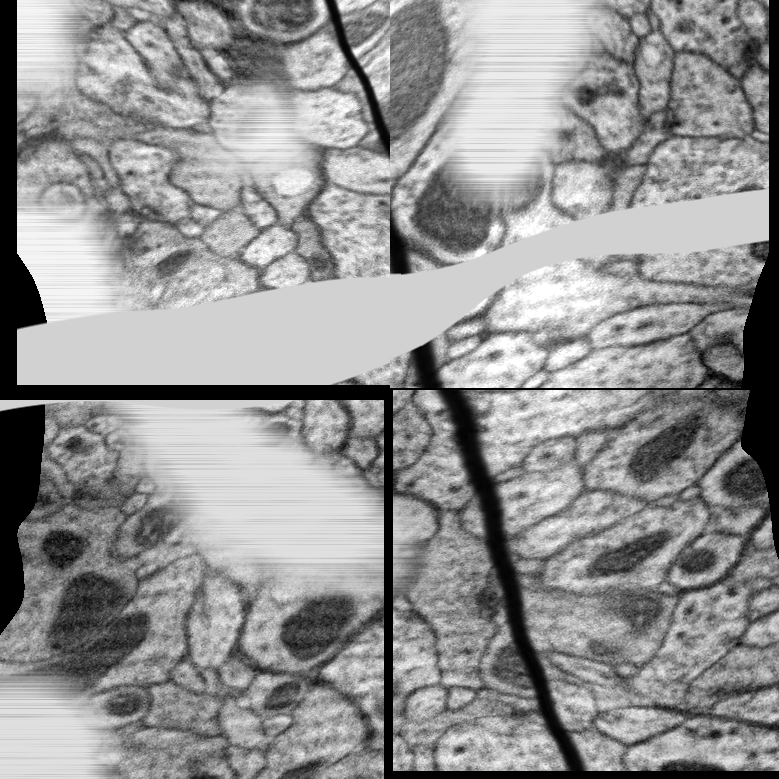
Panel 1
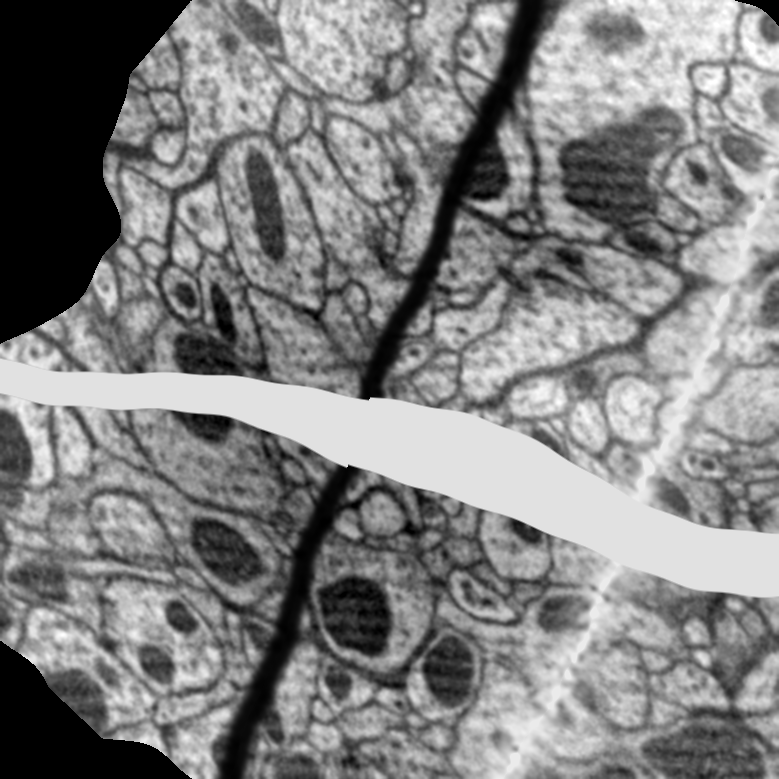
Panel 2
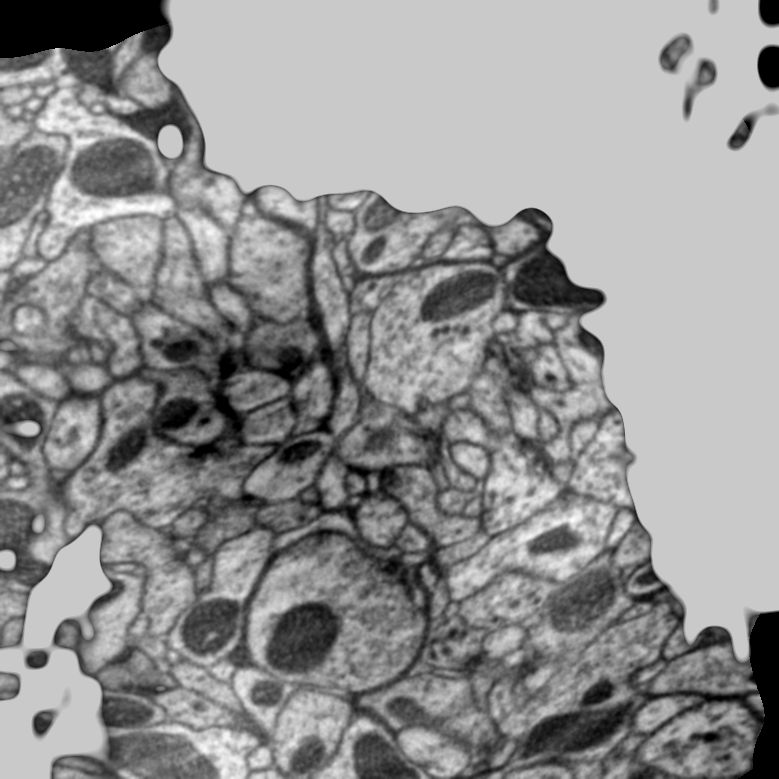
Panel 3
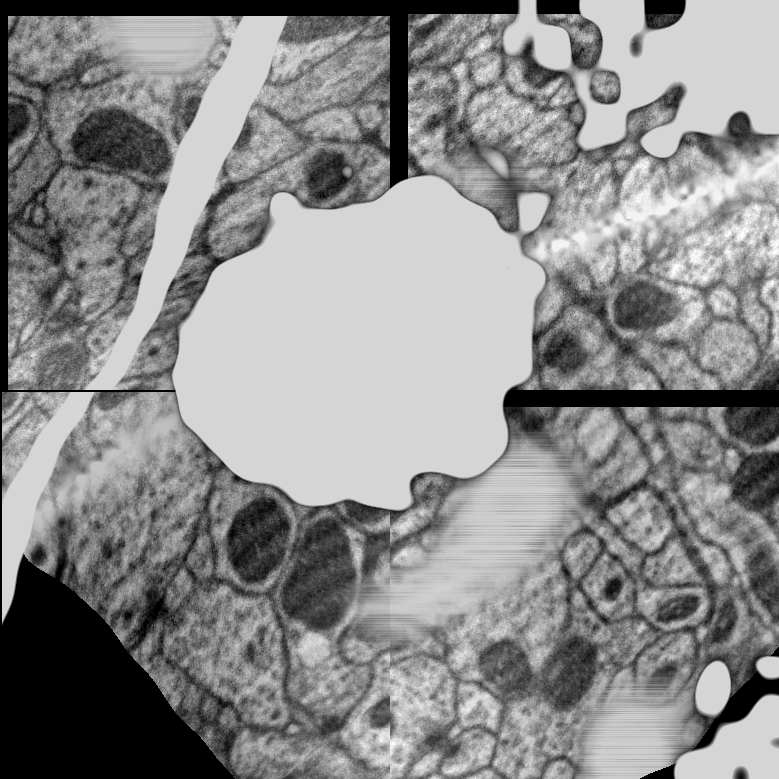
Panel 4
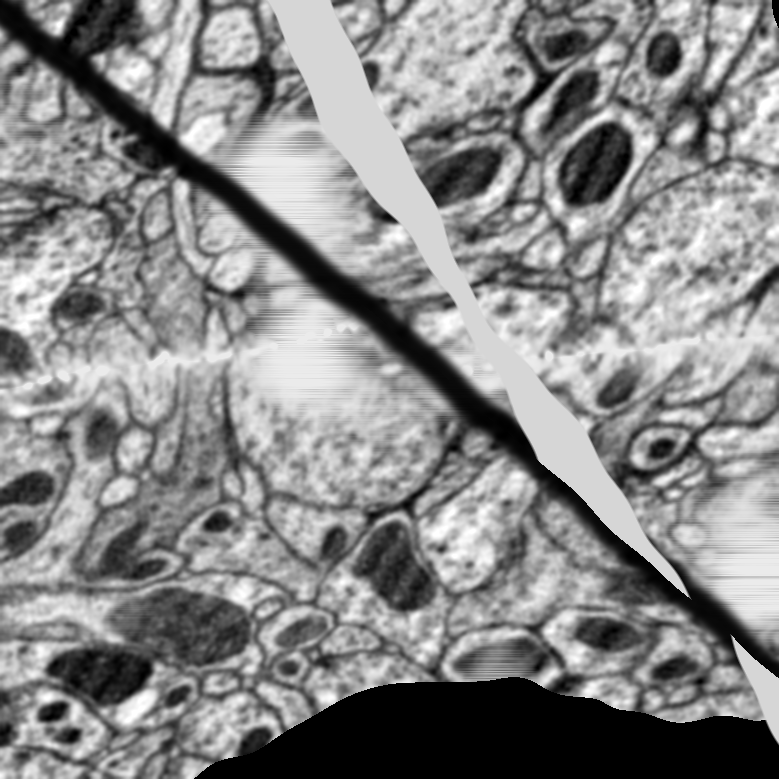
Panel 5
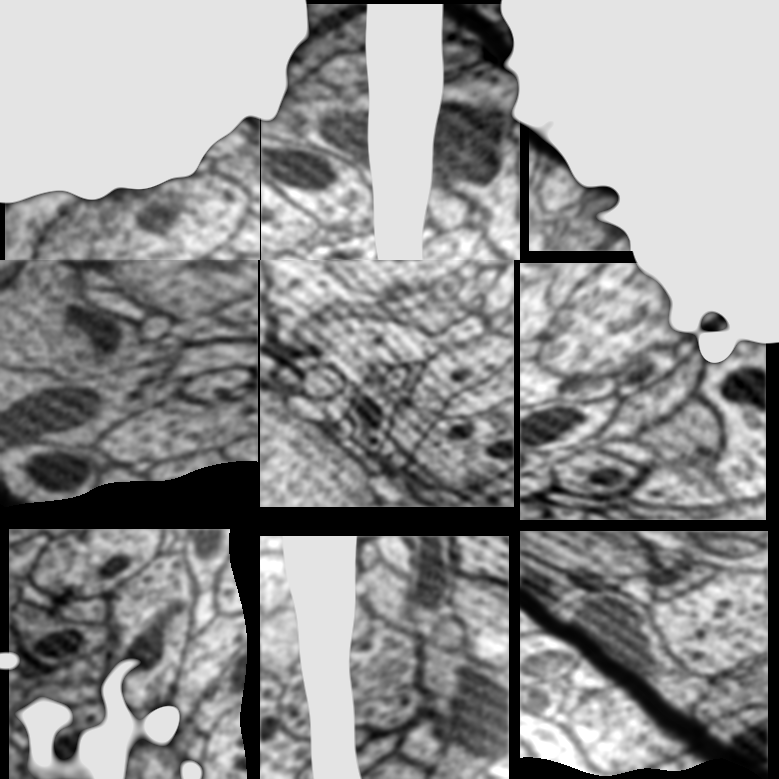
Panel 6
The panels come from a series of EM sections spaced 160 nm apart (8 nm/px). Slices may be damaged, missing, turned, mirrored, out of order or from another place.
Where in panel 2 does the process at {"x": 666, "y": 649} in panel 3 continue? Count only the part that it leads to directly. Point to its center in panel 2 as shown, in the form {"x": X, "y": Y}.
{"x": 104, "y": 281}

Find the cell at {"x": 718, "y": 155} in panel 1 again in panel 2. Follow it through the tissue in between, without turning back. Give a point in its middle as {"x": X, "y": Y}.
{"x": 334, "y": 25}

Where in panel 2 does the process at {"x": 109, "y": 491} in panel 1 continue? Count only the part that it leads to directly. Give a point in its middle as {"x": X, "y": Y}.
{"x": 694, "y": 688}

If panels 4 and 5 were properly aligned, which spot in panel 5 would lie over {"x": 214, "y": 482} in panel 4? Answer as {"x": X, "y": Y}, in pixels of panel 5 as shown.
{"x": 605, "y": 242}

